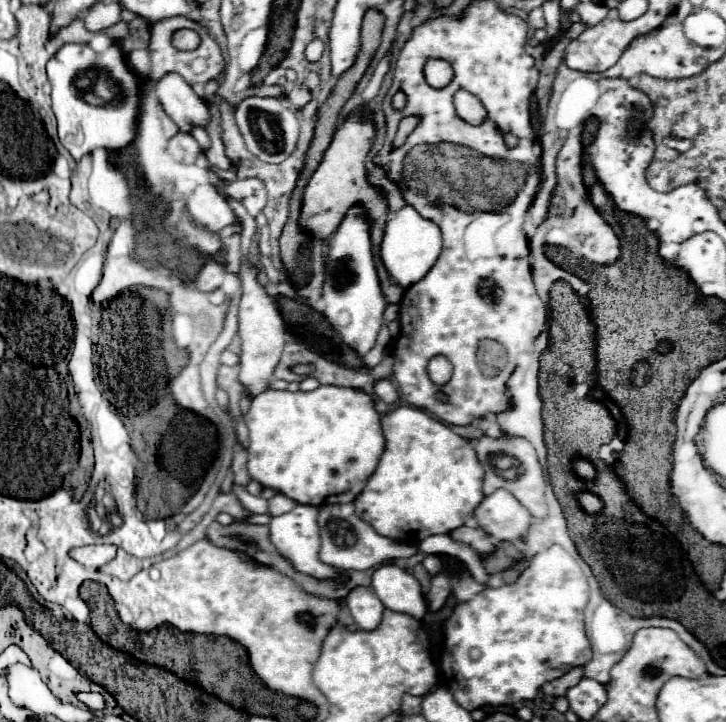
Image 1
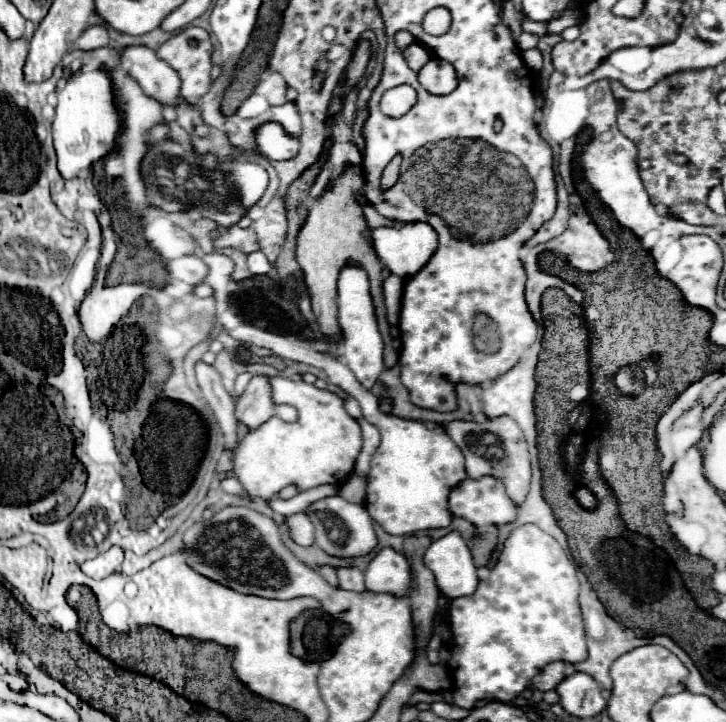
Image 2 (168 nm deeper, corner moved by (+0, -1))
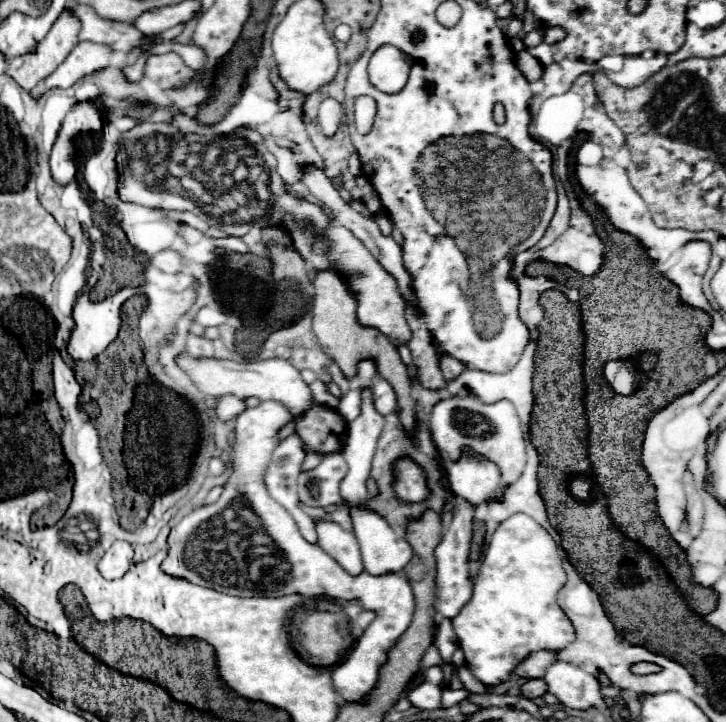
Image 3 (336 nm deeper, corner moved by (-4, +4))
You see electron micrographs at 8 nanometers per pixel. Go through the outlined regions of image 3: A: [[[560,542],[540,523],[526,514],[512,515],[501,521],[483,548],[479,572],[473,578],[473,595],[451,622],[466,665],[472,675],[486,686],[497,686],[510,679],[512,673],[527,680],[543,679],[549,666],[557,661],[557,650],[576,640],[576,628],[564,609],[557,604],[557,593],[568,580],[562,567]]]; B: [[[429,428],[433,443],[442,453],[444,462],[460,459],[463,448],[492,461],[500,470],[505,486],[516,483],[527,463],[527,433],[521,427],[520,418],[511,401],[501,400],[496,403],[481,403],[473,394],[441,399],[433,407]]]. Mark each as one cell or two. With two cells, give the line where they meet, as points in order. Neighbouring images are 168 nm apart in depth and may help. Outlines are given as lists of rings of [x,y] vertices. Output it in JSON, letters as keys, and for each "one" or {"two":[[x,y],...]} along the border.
{"A":{"two":[[556,652],[549,649],[531,652],[515,667],[515,671]]},"B":"one"}

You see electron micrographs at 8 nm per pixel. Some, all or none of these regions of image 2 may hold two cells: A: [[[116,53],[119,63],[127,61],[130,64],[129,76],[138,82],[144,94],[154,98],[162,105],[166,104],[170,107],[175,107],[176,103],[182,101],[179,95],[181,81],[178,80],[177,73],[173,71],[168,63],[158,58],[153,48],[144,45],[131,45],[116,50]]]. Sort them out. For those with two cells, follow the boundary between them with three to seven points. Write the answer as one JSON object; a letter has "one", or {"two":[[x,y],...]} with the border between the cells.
{"A":"one"}

